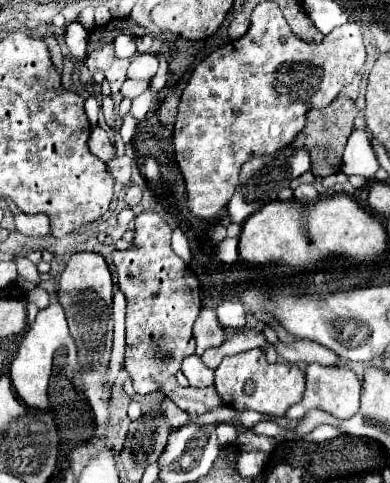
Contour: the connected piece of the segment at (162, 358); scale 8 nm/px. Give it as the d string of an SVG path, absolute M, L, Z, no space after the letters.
M145 210L135 216L135 238L133 246L125 252L111 254L113 264L119 274L119 290L127 296L127 348L125 348L125 370L133 380L133 388L137 394L145 396L151 392L163 392L169 400L173 400L181 410L191 414L191 420L199 418L201 414L209 412L209 408L223 406L221 394L213 388L195 390L183 388L177 384L175 374L181 368L185 356L195 352L195 338L193 338L193 322L201 312L201 290L199 280L191 272L191 268L171 250L171 226L153 210Z

